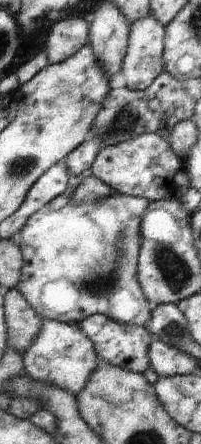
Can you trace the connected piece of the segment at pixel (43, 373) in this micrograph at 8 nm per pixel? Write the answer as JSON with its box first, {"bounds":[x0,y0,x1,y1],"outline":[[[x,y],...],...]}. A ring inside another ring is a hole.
{"bounds":[22,319,100,397],"outline":[[[42,319],[42,323],[41,331],[35,337],[35,341],[25,353],[22,353],[26,375],[33,381],[65,389],[77,397],[85,389],[89,375],[97,369],[100,358],[95,346],[78,323],[63,323],[61,320],[50,319]]]}

